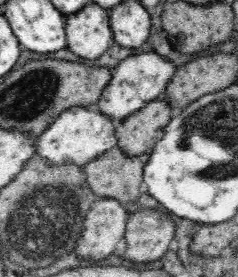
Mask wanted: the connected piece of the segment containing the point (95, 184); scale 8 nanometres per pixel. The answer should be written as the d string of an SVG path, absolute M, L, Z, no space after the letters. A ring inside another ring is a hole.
M114 146L84 165L84 171L98 198L115 198L133 208L144 191L145 163L146 156L129 156Z

